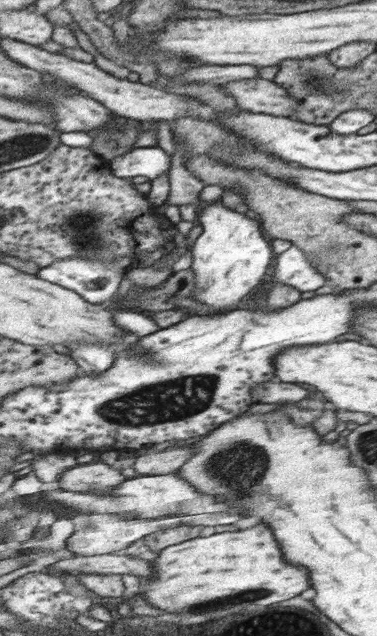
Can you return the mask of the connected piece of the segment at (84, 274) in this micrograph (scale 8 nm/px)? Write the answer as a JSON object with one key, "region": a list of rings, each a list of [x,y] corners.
{"region":[[[70,258],[68,260],[58,260],[48,267],[41,267],[37,275],[44,280],[49,280],[63,287],[74,289],[86,300],[94,304],[111,301],[122,288],[122,282],[126,278],[132,265],[130,258],[122,258],[116,262],[104,262],[104,260],[90,260],[90,258]]]}

